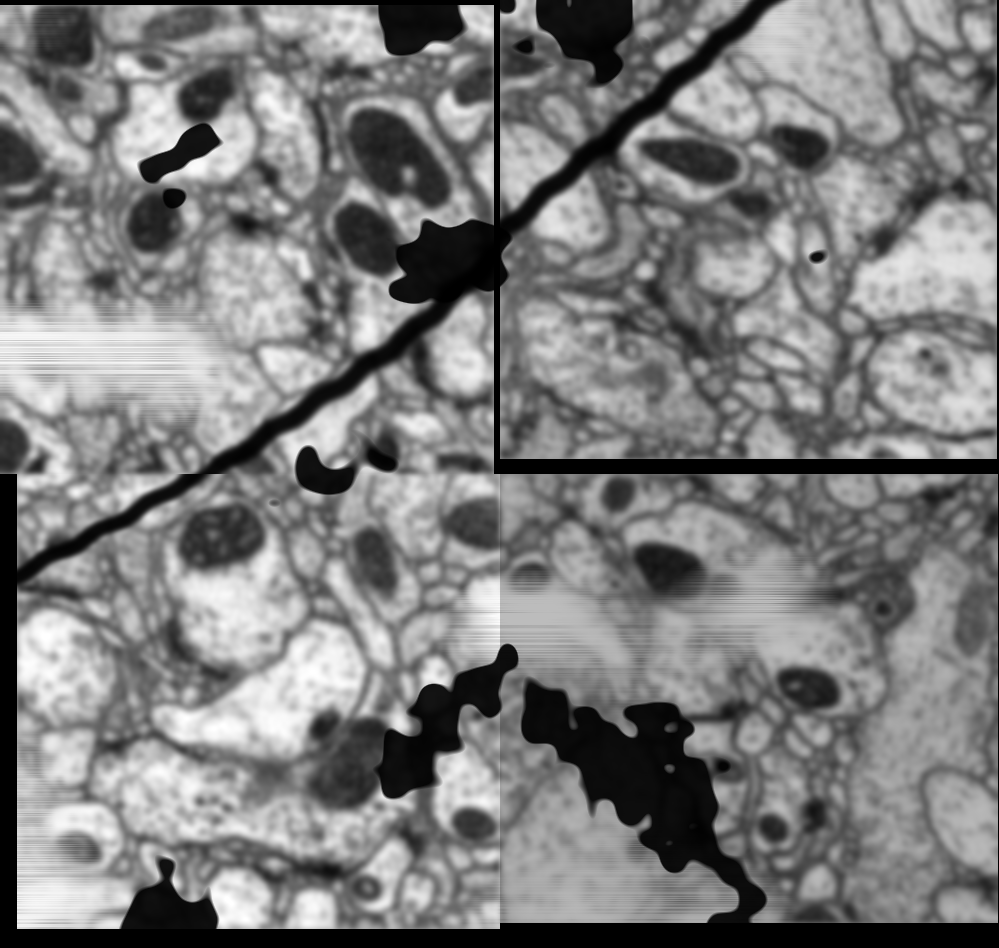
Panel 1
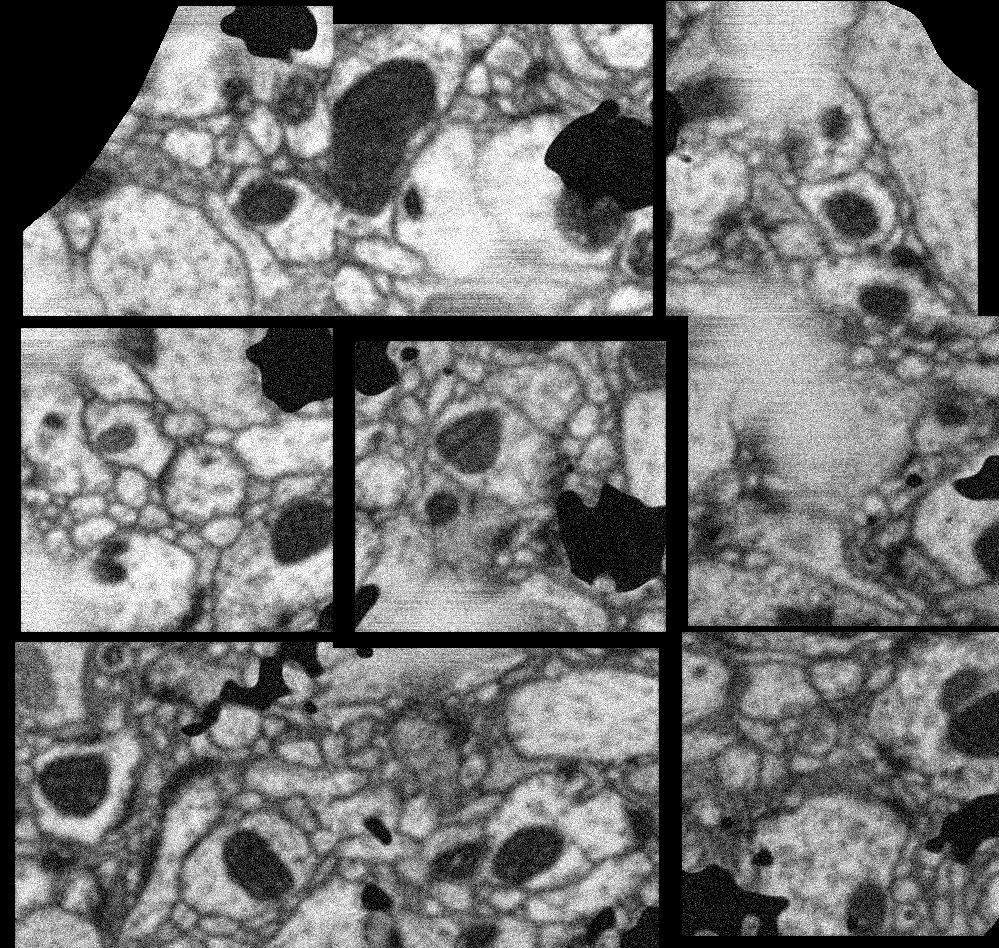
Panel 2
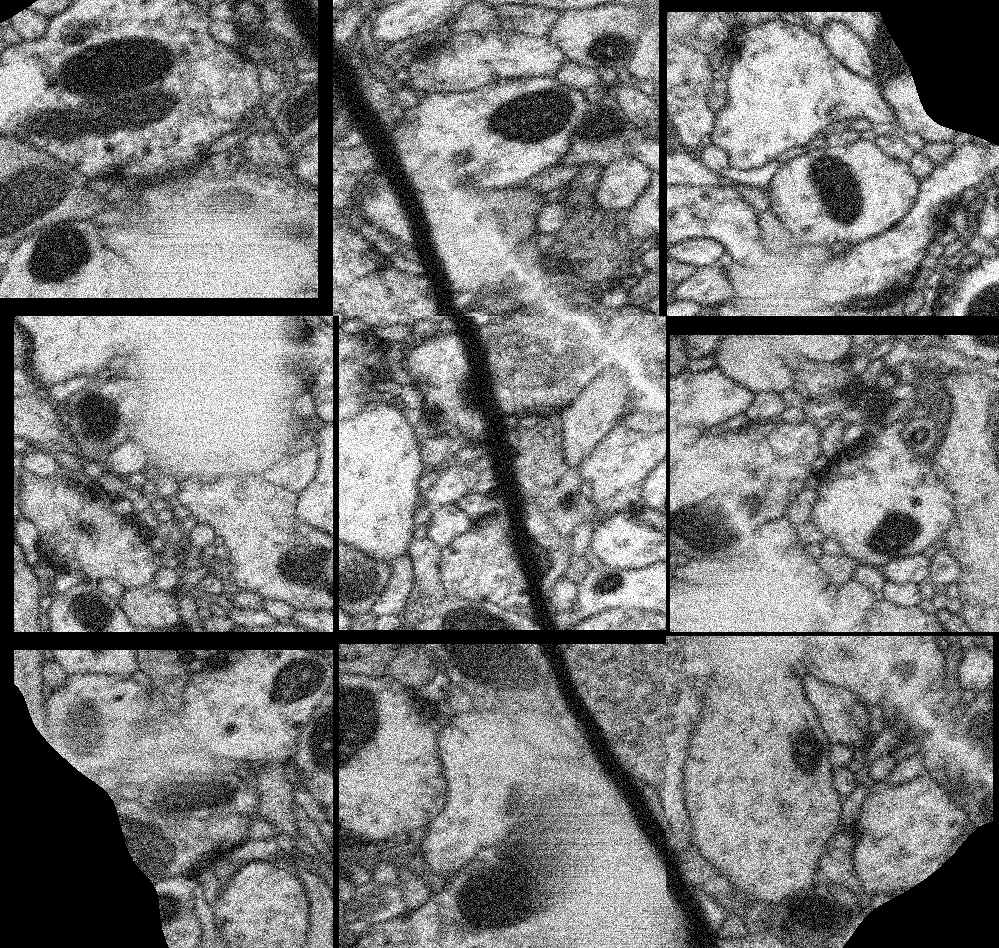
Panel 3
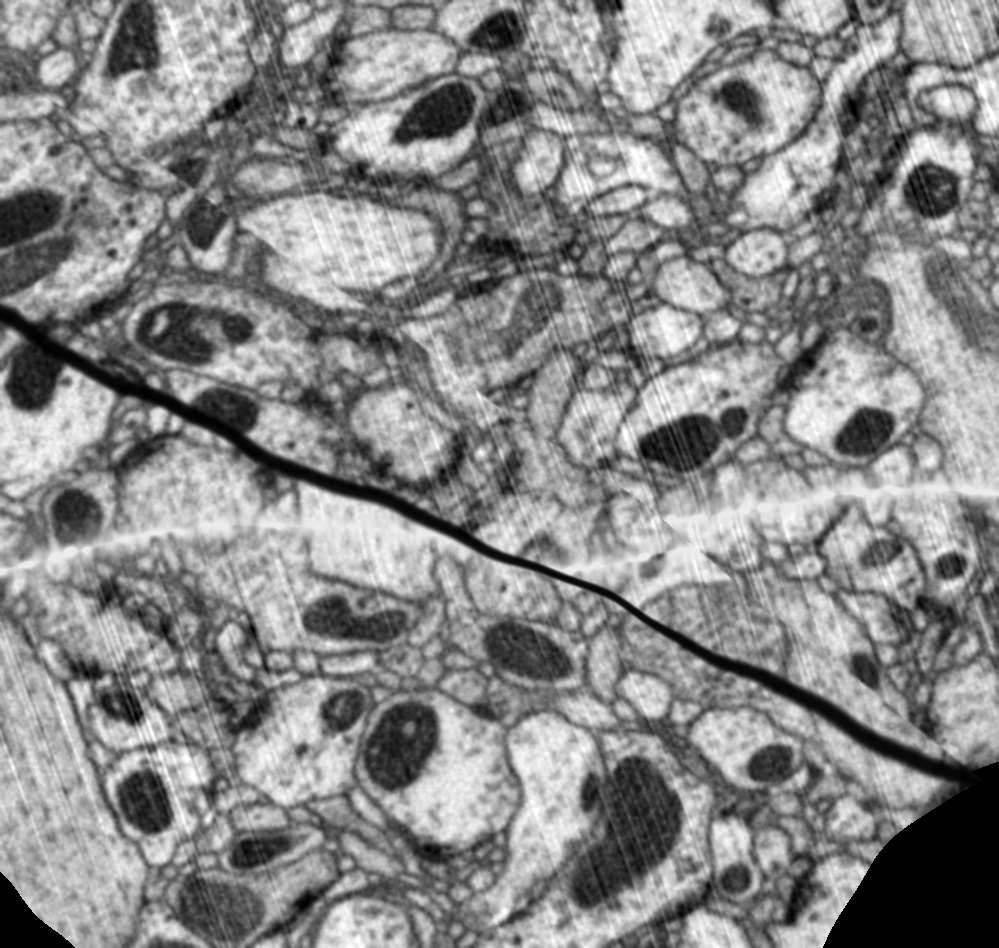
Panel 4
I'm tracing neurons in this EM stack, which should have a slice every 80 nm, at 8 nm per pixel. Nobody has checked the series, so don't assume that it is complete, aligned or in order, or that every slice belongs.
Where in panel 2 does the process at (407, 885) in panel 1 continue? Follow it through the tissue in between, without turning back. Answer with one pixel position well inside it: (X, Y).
(265, 133)

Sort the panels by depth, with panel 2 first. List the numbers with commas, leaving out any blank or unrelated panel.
2, 3, 4, 1

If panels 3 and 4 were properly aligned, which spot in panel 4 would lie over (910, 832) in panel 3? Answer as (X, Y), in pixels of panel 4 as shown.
(978, 718)

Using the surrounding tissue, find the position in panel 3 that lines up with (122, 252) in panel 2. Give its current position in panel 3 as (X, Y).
(796, 826)

